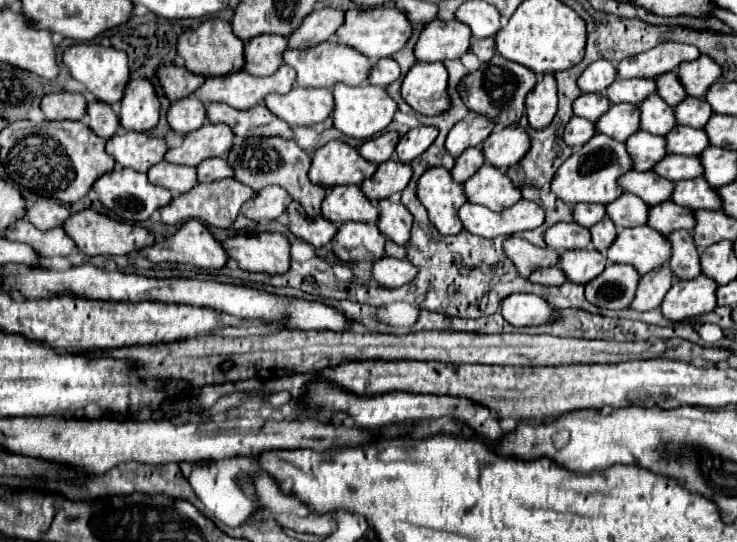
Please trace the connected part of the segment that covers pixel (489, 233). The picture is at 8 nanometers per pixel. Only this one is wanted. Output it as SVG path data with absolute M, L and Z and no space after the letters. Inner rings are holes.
M520 199L512 207L494 213L488 207L464 203L458 209L458 217L466 231L480 235L480 237L506 237L512 233L536 229L544 221L544 209L528 199Z

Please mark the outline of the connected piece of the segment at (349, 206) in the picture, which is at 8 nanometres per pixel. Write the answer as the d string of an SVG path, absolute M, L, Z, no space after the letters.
M338 185L332 187L322 201L322 217L332 223L372 223L378 219L378 209L370 203L368 197L364 197L358 185Z

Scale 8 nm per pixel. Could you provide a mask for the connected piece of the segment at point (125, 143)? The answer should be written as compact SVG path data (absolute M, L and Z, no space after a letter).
M138 131L116 133L106 141L106 153L110 153L118 165L142 173L146 173L150 165L162 161L166 149L164 139Z

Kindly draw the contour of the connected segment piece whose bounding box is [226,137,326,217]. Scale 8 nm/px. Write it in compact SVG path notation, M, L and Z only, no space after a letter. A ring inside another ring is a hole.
M250 137L242 139L232 145L226 157L228 165L234 171L234 177L248 185L254 191L260 191L268 185L280 185L282 189L288 191L288 195L298 201L308 217L320 215L320 201L324 199L324 187L310 183L308 179L308 165L310 157L304 149L296 145L294 139L284 139L284 137Z

